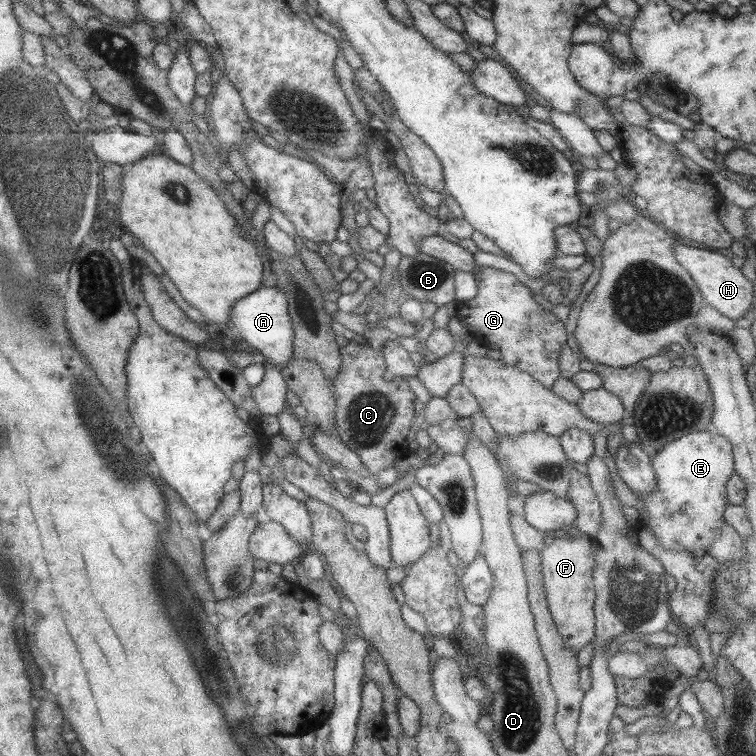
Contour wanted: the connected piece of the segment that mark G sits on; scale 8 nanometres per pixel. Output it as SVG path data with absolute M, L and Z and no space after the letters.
M487 266L475 267L472 275L477 286L477 294L473 296L473 300L457 303L455 316L469 325L469 331L473 333L474 340L483 344L495 344L501 353L500 362L503 362L505 366L527 372L533 379L545 385L545 388L551 389L553 381L560 376L558 359L561 347L567 340L565 326L544 308L542 300L531 294L527 285L517 281L515 275Z

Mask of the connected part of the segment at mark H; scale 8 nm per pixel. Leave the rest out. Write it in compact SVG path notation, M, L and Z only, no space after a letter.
M680 241L672 247L674 260L694 280L699 293L701 293L703 303L715 308L717 312L727 316L730 320L743 318L743 315L752 307L753 282L741 273L740 268L731 265L730 259L719 254L717 250L686 246Z

